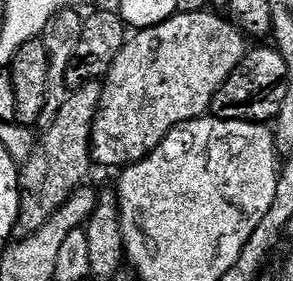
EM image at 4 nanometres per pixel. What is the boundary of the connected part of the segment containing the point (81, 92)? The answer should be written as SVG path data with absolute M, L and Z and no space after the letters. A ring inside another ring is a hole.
M88 81L83 85L85 87L75 88L71 92L57 119L46 127L45 135L37 142L34 157L23 168L18 227L25 236L45 227L68 199L87 184L84 182L94 168L92 127L96 124L104 89L96 81Z

